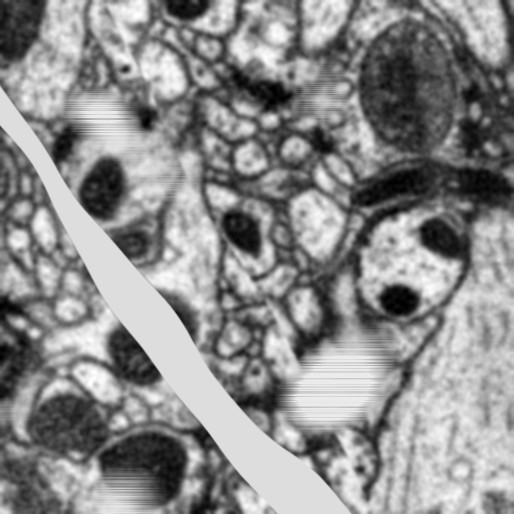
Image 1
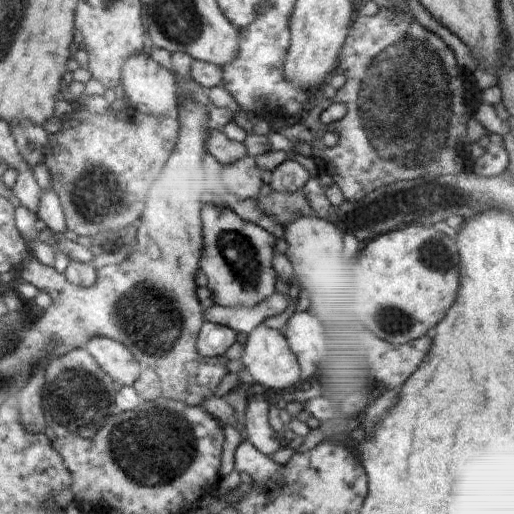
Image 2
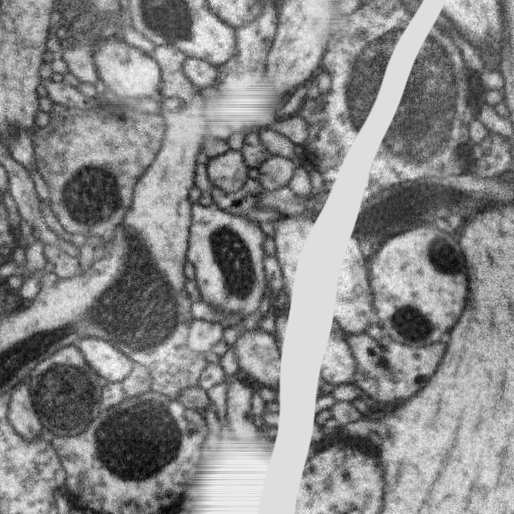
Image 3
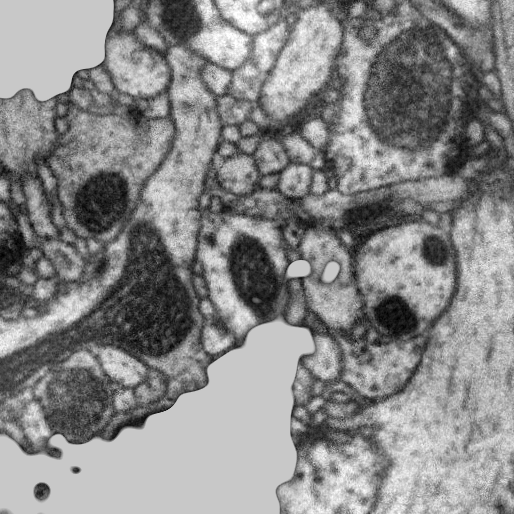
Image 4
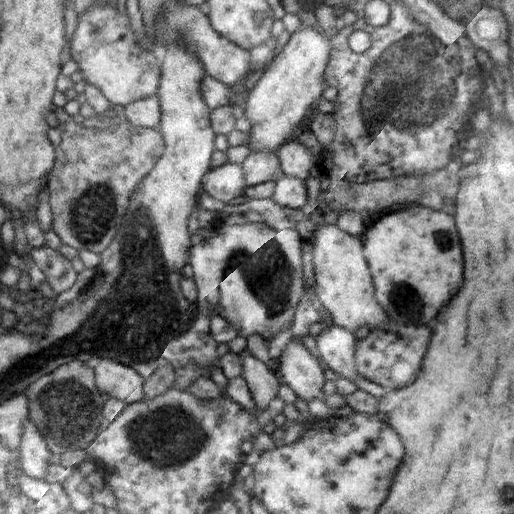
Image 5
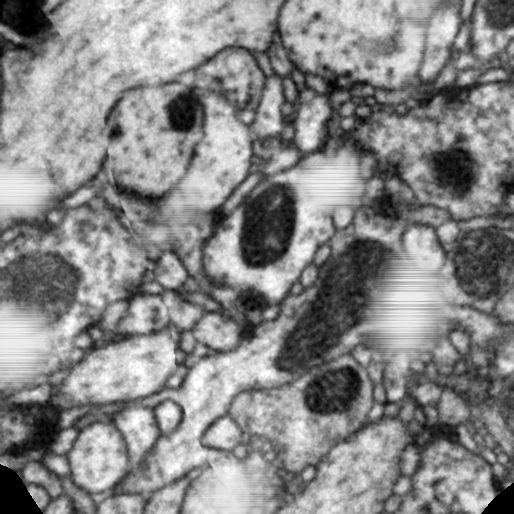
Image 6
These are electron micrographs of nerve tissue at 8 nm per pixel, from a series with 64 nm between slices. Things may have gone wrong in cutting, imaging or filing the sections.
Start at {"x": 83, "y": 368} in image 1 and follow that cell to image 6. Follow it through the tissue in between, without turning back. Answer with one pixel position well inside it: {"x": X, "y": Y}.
{"x": 424, "y": 250}

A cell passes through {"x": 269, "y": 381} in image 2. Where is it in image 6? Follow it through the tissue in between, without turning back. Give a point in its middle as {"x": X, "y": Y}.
{"x": 314, "y": 112}

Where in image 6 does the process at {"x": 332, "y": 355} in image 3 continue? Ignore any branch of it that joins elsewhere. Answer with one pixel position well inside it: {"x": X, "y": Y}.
{"x": 269, "y": 121}

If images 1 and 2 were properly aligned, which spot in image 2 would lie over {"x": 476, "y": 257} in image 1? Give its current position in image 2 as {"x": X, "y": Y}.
{"x": 472, "y": 277}

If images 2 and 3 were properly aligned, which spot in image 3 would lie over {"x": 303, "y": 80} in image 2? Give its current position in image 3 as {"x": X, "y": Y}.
{"x": 289, "y": 75}

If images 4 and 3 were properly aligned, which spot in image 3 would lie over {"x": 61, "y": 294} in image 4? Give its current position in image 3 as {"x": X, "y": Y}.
{"x": 50, "y": 290}

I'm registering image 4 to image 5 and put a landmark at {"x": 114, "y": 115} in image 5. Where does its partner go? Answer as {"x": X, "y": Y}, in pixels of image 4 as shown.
{"x": 122, "y": 104}

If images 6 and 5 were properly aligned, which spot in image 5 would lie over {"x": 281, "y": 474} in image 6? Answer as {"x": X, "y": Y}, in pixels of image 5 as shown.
{"x": 75, "y": 119}

